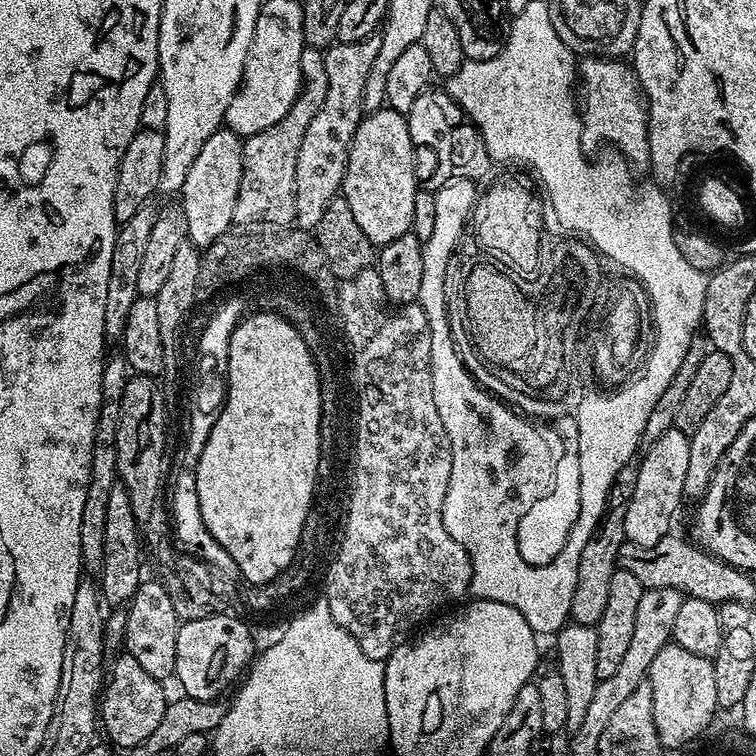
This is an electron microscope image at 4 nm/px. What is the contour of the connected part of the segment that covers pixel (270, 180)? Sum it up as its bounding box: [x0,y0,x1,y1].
[234,46,326,226]

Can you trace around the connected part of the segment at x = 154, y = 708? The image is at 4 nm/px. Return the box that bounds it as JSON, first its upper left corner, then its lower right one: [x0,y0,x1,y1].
[98,654,169,750]

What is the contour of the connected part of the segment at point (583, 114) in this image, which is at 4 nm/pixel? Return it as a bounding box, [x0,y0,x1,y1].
[578,56,650,166]

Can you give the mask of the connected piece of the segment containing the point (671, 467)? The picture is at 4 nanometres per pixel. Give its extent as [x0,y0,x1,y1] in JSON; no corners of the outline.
[623,427,690,546]

